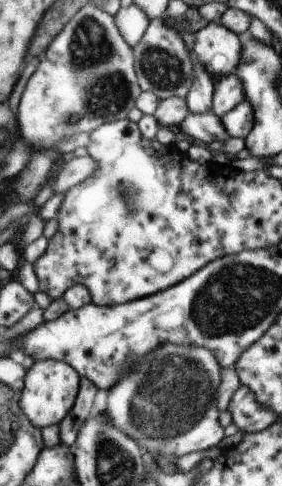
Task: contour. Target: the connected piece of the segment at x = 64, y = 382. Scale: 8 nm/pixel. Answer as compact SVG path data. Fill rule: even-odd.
M43 360L35 362L27 373L27 393L23 393L23 413L39 425L39 429L50 425L60 425L74 409L77 403L79 389L79 372L67 362Z

